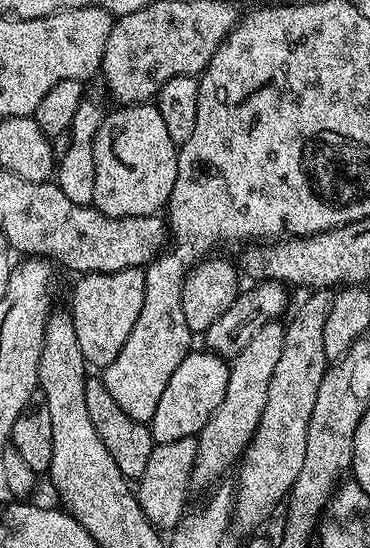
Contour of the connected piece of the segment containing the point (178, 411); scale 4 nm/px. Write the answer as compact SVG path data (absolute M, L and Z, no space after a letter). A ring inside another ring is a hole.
M204 348L193 349L174 368L174 376L170 376L170 384L166 384L166 392L162 392L162 400L158 400L158 409L150 423L153 443L173 442L183 438L196 438L200 429L214 416L218 404L222 404L222 396L226 396L229 363L219 354Z

